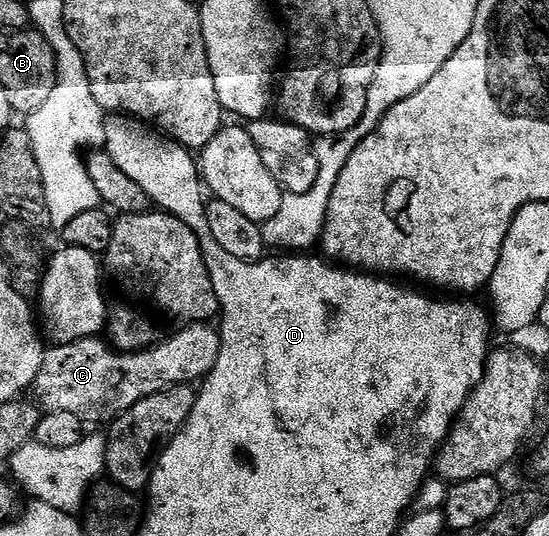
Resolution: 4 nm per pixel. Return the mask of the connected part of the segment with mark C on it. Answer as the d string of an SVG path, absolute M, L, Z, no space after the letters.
M207 323L187 325L171 337L140 348L140 353L114 353L99 340L103 339L92 335L80 341L55 343L44 352L33 393L46 412L77 415L84 423L111 423L146 397L177 385L202 382L219 359L219 334Z

